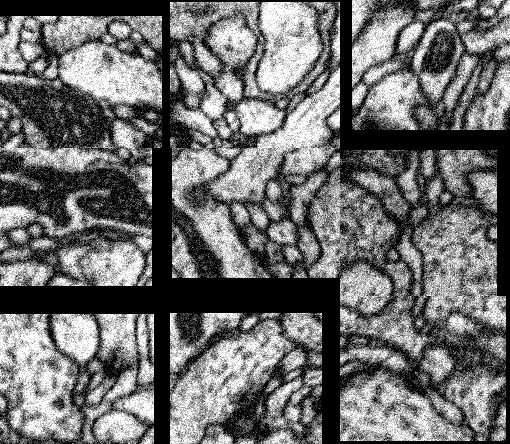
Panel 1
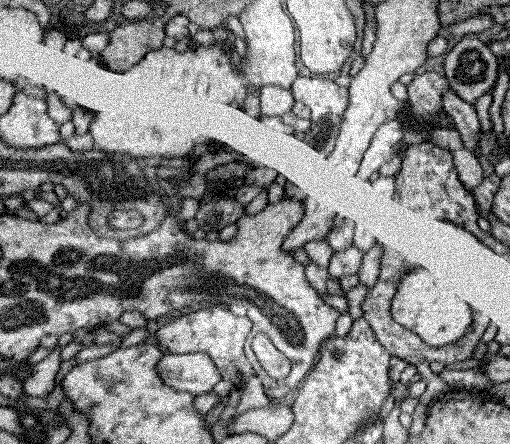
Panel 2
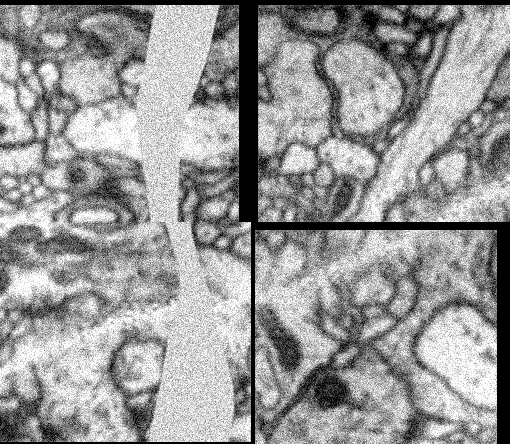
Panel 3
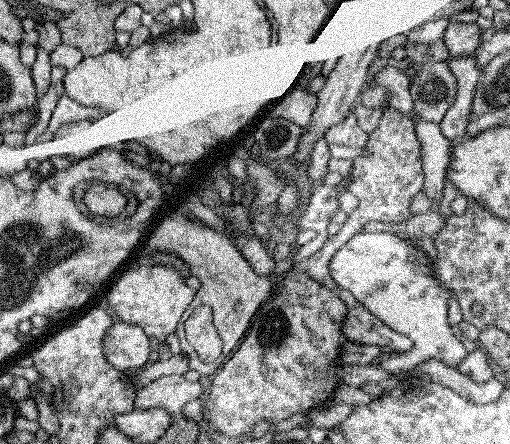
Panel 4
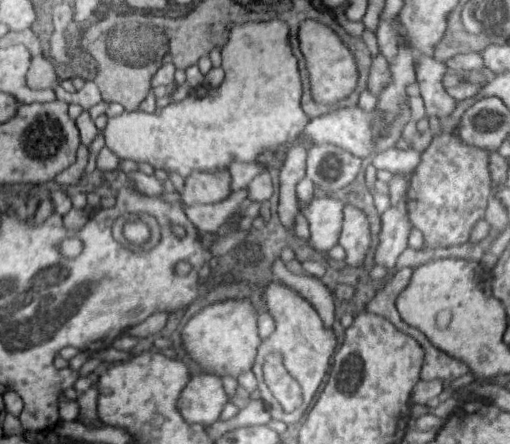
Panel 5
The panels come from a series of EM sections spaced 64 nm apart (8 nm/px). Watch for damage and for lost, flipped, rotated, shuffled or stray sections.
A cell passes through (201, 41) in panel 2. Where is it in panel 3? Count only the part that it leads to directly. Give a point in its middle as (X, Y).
(215, 91)

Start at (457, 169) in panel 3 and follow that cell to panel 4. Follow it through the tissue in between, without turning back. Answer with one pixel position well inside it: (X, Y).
(373, 99)

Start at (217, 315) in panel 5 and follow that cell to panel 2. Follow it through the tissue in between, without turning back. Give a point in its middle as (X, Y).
(215, 330)

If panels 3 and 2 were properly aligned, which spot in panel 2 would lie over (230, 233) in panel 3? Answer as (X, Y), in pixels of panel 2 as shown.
(214, 229)

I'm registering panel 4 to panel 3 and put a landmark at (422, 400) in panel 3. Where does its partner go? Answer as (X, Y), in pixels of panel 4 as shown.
(342, 321)

